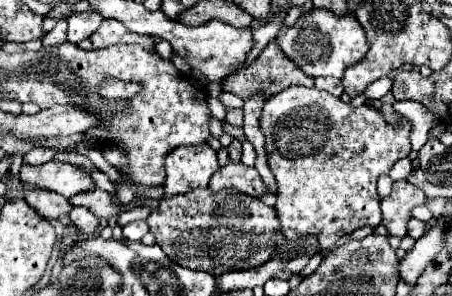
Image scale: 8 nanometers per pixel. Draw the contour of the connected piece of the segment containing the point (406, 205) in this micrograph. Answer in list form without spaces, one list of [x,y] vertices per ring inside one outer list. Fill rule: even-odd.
[[[396,181],[392,185],[392,193],[382,201],[382,225],[390,235],[404,237],[406,223],[410,219],[410,209],[422,205],[426,195],[408,181]]]

